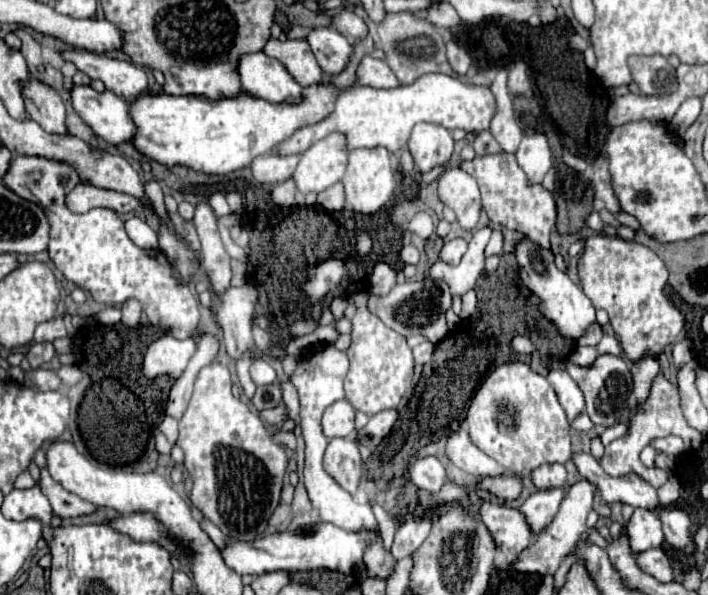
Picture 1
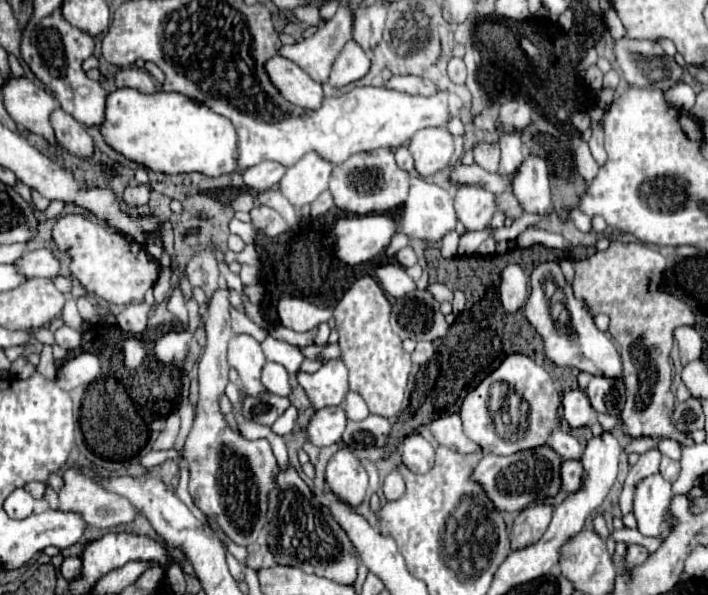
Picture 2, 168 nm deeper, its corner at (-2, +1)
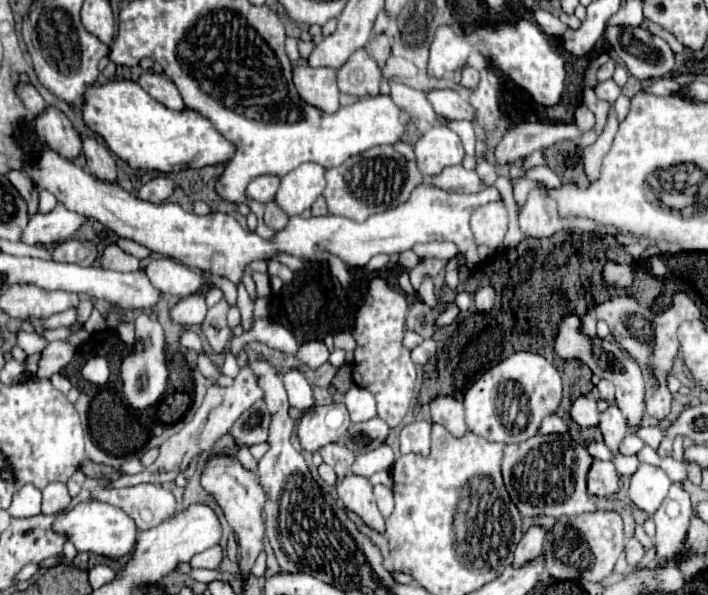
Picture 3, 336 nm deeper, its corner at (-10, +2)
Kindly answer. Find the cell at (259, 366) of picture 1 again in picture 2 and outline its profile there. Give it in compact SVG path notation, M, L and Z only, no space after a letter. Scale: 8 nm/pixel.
M267 362L261 372L261 382L269 392L279 394L279 396L289 396L289 392L291 392L289 374L285 372L285 368L281 364Z

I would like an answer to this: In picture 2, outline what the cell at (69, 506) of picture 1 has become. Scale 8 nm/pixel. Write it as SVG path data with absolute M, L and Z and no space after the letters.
M65 470L63 472L63 486L57 494L59 494L59 508L63 512L83 514L83 520L89 526L97 526L97 528L111 528L117 524L127 524L137 514L137 510L129 504L127 498L121 498L113 492L107 492L105 488L101 488L99 484L95 484L91 478L87 478L85 474L81 474L77 470Z

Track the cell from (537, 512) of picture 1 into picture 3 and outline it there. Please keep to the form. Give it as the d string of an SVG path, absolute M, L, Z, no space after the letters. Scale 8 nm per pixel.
M531 527L523 535L523 539L519 541L519 545L515 549L515 561L513 561L515 569L519 565L527 565L527 561L533 561L535 557L539 557L543 553L545 535L547 535L547 531L543 527Z

